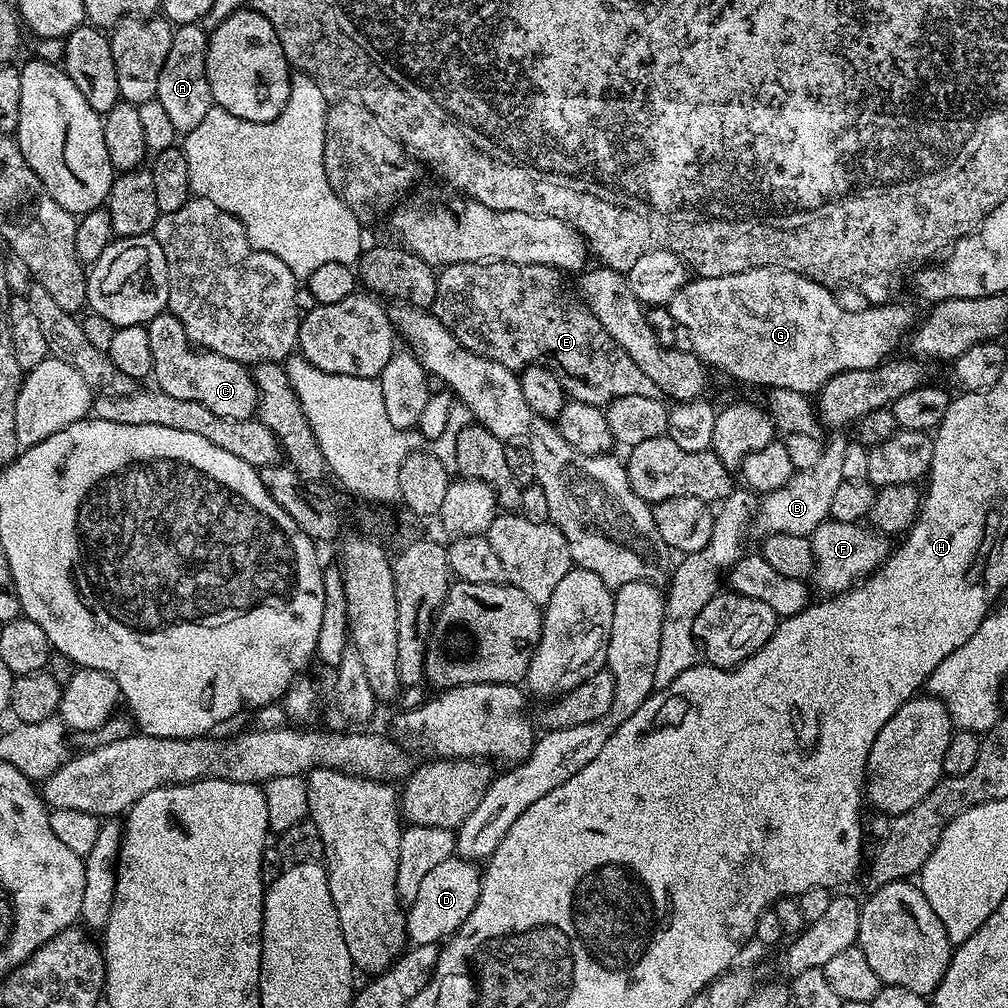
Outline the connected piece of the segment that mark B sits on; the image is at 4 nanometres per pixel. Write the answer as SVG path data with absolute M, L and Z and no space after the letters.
M836 434L833 436L836 437L829 444L825 443L823 445L823 455L811 471L797 471L784 486L767 493L761 499L764 501L759 501L760 524L765 528L765 533L798 535L808 538L811 537L812 531L823 520L829 519L835 491L844 482L842 478L842 458L840 455L844 453L846 443L845 437L840 437L843 435Z

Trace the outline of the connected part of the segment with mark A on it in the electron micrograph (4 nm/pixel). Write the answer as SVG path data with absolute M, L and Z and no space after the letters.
M199 23L182 24L173 31L170 54L166 54L166 62L162 62L162 74L158 74L155 100L166 109L177 134L194 130L194 126L198 126L198 122L202 122L202 118L206 118L214 107L206 74L209 33L203 32L200 27Z

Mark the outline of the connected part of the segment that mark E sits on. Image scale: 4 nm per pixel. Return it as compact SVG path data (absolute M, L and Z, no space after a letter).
M501 260L446 264L439 269L437 296L430 311L452 331L464 348L507 368L516 370L525 361L536 360L536 352L544 352L544 361L560 372L569 392L574 393L572 400L578 403L606 406L627 396L661 399L660 388L654 386L654 382L638 370L634 358L630 358L630 354L606 334L602 322L598 322L598 318L594 318L594 314L583 307L572 292L573 297L568 293L563 278L557 269L545 264L511 264Z

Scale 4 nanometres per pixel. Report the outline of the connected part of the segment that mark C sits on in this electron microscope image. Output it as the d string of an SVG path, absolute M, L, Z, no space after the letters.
M167 310L149 320L146 327L150 338L151 379L156 380L155 387L159 391L170 394L170 398L199 402L201 406L206 406L206 410L218 414L218 418L251 420L257 415L256 381L245 365L190 346L184 327Z

